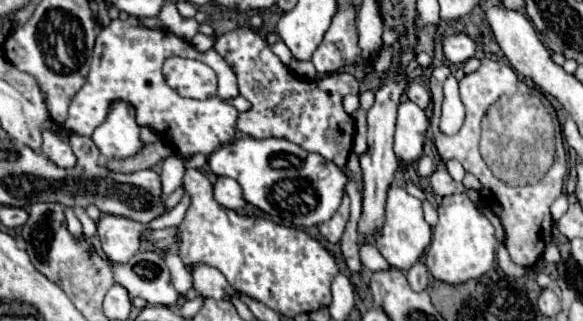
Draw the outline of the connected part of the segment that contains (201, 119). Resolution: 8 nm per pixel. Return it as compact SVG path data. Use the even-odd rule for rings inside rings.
M136 18L112 20L112 24L108 28L102 28L102 32L96 38L88 80L74 96L68 118L62 126L68 132L90 138L96 128L96 114L108 114L112 100L126 100L136 108L138 126L150 126L160 136L170 140L180 154L192 156L196 152L202 152L208 156L210 152L214 152L222 144L228 144L228 140L234 140L236 136L238 110L226 102L228 98L234 96L238 96L236 74L218 52L214 50L198 52L188 40L178 38L170 30L144 28L138 24ZM174 54L204 60L204 64L208 64L216 72L218 76L216 98L208 100L182 98L176 90L172 90L166 84L162 76L162 64L166 58Z

